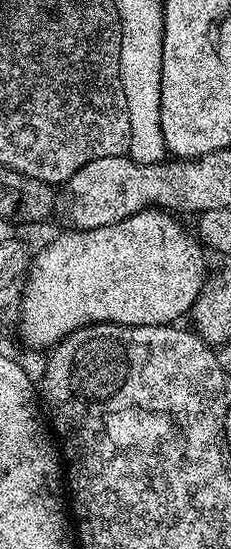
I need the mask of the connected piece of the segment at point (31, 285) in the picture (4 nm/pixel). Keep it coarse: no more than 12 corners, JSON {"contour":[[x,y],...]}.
{"contour":[[172,212],[73,229],[34,252],[21,337],[172,325],[206,250]]}

